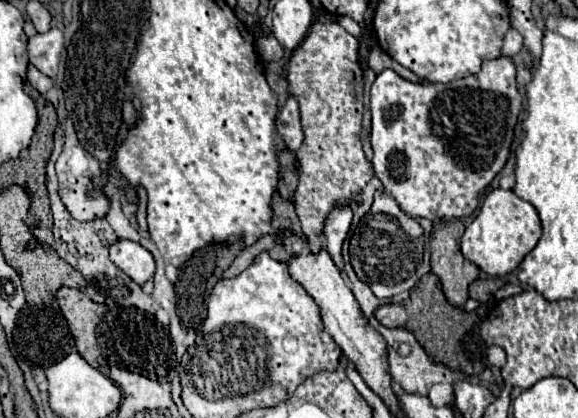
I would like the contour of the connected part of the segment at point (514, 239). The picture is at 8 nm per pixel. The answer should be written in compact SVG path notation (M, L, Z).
M498 187L486 195L480 213L466 227L460 247L464 259L478 265L484 273L506 275L512 273L520 265L520 261L534 249L540 235L542 231L536 209L528 201L516 197L514 191L504 191Z

